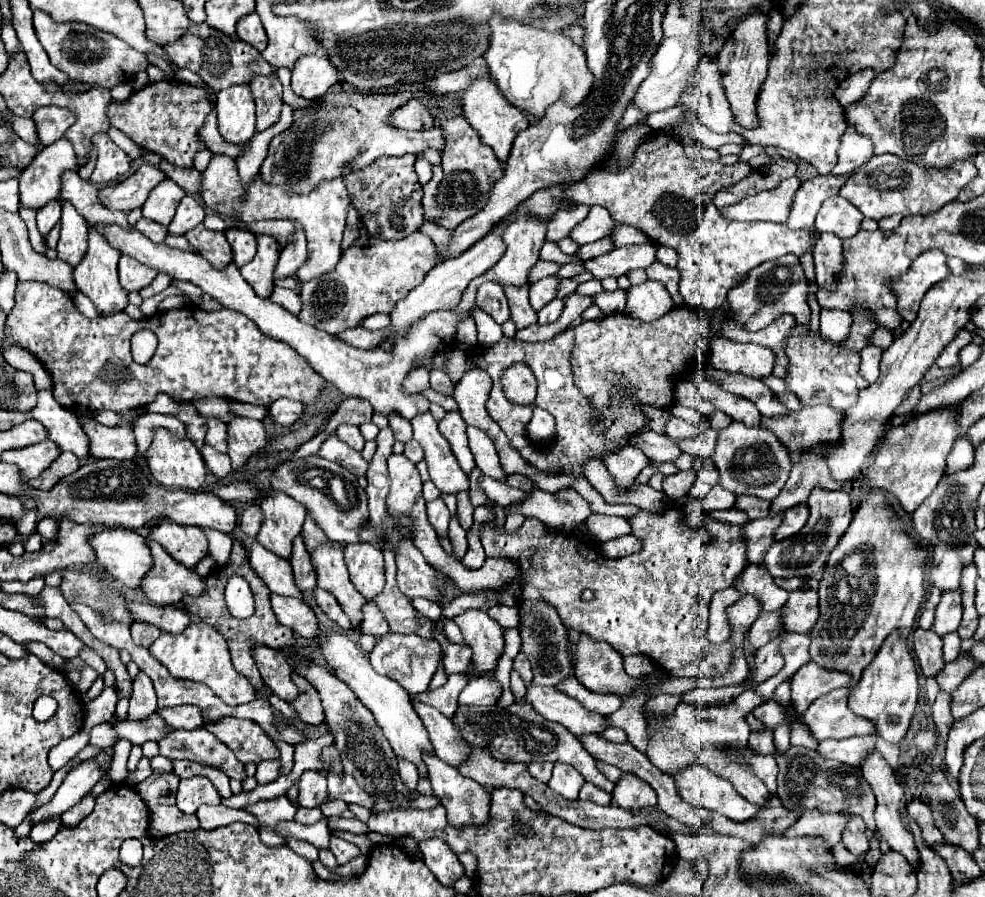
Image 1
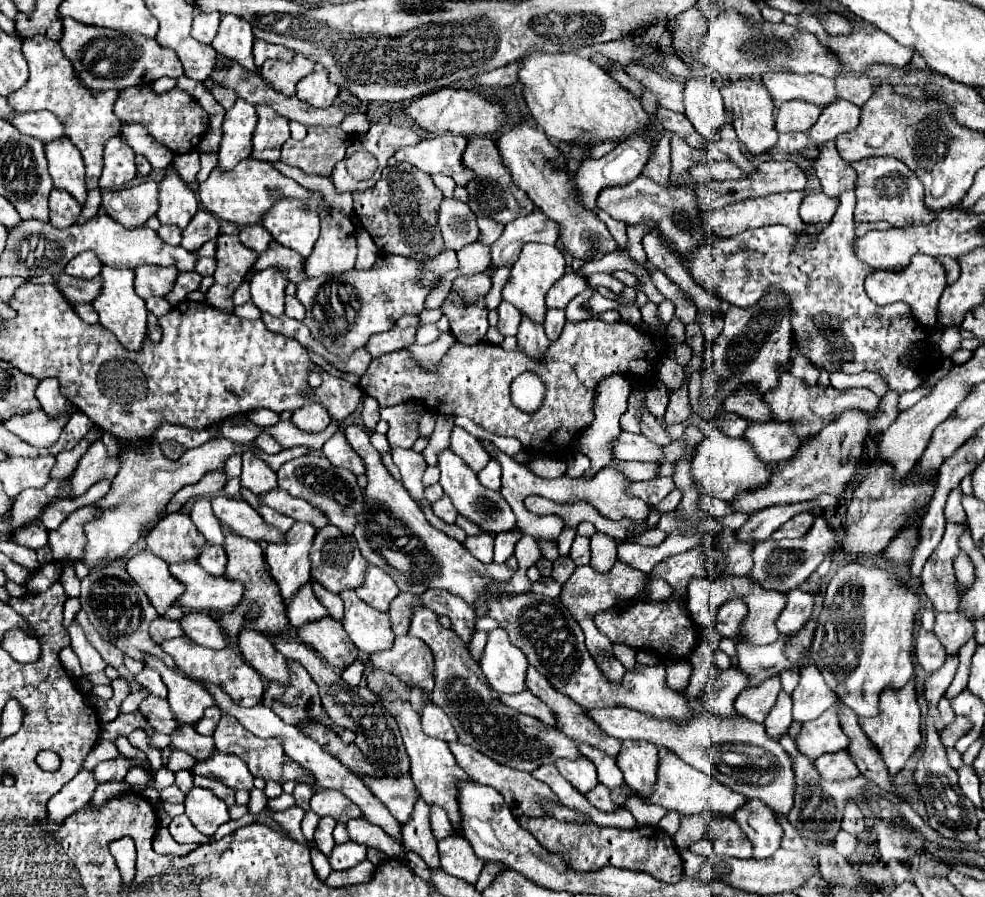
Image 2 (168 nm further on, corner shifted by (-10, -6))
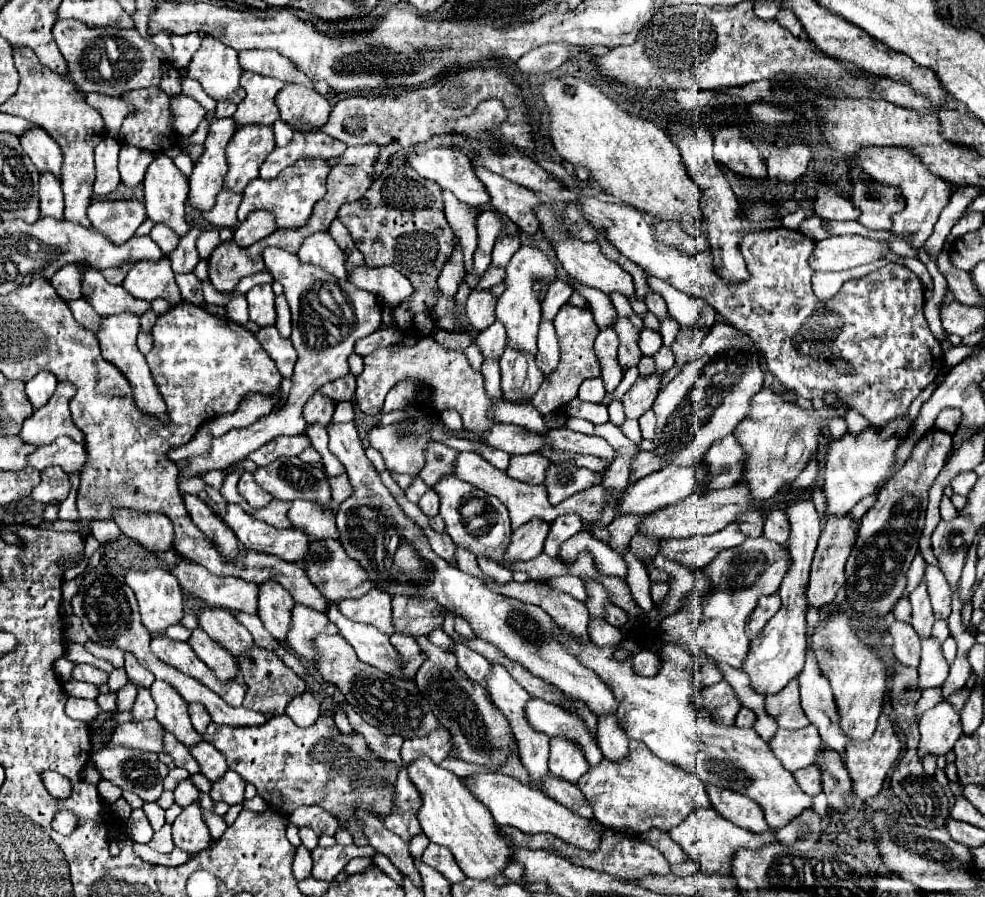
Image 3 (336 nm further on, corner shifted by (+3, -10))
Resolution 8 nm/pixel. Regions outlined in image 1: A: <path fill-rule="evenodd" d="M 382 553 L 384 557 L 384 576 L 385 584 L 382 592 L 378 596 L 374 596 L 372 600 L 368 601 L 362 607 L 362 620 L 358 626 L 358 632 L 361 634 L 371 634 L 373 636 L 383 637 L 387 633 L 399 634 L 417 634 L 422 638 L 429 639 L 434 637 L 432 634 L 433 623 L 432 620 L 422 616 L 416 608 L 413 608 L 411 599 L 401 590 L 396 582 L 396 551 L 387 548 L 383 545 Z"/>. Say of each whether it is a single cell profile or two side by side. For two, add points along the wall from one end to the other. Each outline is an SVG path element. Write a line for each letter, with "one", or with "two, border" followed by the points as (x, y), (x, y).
A: two, border (370, 601), (376, 606), (387, 622), (389, 632)

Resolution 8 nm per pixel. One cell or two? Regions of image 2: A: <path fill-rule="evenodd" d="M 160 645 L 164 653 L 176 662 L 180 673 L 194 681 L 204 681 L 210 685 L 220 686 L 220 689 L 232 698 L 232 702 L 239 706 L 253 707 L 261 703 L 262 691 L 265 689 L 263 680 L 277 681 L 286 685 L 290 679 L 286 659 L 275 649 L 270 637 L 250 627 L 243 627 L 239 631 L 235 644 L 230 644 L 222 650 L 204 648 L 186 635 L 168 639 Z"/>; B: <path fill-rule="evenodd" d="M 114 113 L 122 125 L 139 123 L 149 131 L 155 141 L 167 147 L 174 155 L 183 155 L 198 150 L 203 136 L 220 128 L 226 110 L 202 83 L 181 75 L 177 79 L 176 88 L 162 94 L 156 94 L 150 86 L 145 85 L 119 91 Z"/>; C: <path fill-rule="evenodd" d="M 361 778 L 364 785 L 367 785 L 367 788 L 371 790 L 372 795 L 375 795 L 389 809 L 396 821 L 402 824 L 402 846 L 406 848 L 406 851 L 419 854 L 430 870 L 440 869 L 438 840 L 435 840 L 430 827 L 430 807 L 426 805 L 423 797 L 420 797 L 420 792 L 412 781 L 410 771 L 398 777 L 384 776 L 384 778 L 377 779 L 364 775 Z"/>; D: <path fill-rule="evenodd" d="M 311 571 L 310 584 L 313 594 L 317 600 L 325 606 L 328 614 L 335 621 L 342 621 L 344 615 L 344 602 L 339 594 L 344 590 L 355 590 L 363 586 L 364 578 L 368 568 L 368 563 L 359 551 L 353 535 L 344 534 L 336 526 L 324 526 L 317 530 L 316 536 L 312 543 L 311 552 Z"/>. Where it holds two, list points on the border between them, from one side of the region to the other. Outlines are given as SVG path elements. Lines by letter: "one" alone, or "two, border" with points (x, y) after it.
A: two, border (235, 644), (240, 655), (263, 679)
B: two, border (176, 87), (186, 91), (202, 107), (208, 116), (206, 132)
C: two, border (420, 797), (414, 804), (410, 817), (402, 825)
D: two, border (312, 579), (325, 588), (338, 595)

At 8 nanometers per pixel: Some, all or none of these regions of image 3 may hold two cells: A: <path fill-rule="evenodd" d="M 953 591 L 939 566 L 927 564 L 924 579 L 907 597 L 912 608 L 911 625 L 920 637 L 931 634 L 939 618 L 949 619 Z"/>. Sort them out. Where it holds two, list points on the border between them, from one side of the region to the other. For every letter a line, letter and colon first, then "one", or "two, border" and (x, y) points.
A: two, border (924, 578), (931, 610), (937, 618)

